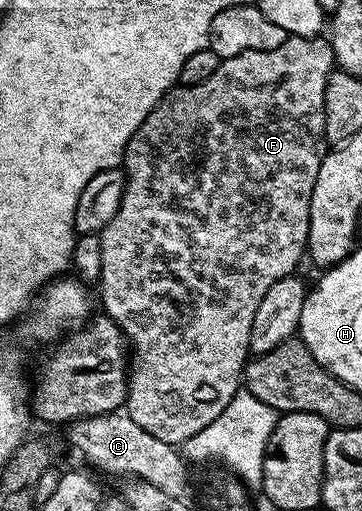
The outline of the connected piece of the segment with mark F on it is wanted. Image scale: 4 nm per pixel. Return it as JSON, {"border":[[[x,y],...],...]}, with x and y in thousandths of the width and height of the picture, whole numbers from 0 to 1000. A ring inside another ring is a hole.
{"border":[[[890,68],[873,72],[793,70],[790,80],[773,84],[773,92],[760,96],[674,100],[663,108],[610,114],[597,139],[586,139],[586,147],[575,147],[575,155],[564,155],[564,162],[541,162],[539,166],[494,164],[472,174],[467,182],[456,182],[442,194],[442,202],[431,202],[431,209],[420,209],[409,233],[398,233],[398,241],[387,241],[376,264],[365,264],[365,272],[348,282],[348,301],[337,305],[334,321],[334,329],[348,341],[348,364],[331,389],[331,405],[320,413],[320,421],[309,421],[309,436],[298,436],[298,444],[287,444],[271,464],[271,474],[276,476],[276,538],[265,558],[268,564],[282,564],[282,597],[293,603],[285,605],[290,618],[307,620],[323,632],[354,669],[359,689],[354,699],[354,736],[359,748],[348,767],[343,804],[359,814],[365,828],[378,828],[384,836],[398,836],[398,843],[409,843],[409,851],[431,851],[431,859],[453,859],[453,867],[497,875],[511,863],[530,859],[530,851],[541,851],[550,843],[564,843],[564,836],[575,836],[575,828],[586,828],[586,820],[597,820],[597,812],[608,812],[608,804],[619,804],[619,796],[630,796],[630,789],[641,789],[641,781],[660,775],[663,755],[674,746],[680,708],[693,697],[691,650],[696,648],[696,624],[707,624],[707,601],[718,601],[718,585],[729,585],[729,577],[740,569],[740,562],[751,562],[751,554],[804,540],[820,528],[812,524],[831,515],[834,503],[840,511],[840,497],[848,493],[851,444],[856,442],[862,374],[873,366],[873,342],[884,342],[890,309],[906,297],[906,278],[895,256],[895,170],[906,162],[906,147],[923,141],[925,133],[923,102],[909,78]]]}

